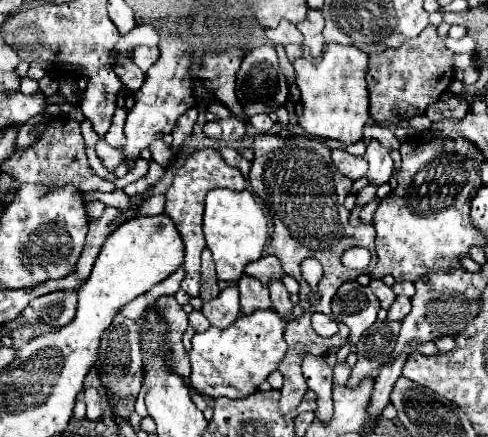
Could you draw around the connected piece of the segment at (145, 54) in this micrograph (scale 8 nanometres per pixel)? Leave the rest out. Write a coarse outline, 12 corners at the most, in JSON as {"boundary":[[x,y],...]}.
{"boundary":[[136,47],[134,63],[148,71],[156,57],[158,47]]}

